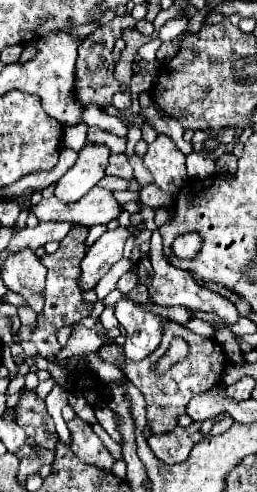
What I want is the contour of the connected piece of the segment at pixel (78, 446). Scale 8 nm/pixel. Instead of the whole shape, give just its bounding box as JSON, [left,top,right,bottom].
[68,415,116,471]

